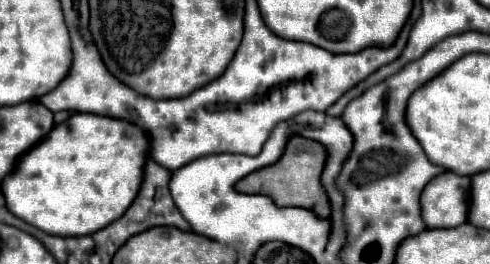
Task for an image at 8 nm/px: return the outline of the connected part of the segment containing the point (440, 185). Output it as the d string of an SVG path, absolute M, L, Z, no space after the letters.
M451 171L435 177L421 195L421 209L429 229L457 227L467 221L467 177Z

